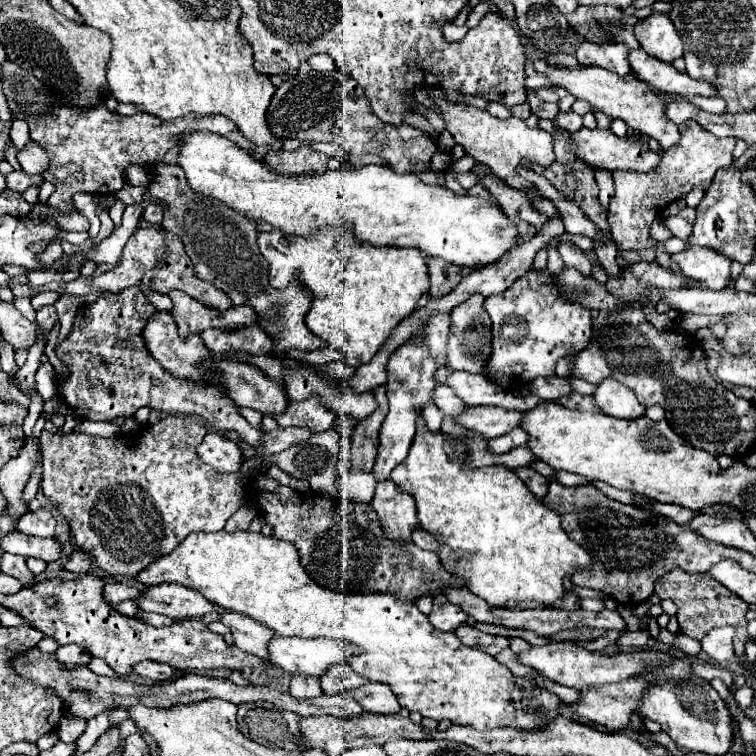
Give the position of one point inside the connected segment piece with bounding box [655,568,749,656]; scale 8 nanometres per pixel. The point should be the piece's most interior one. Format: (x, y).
(703, 604)

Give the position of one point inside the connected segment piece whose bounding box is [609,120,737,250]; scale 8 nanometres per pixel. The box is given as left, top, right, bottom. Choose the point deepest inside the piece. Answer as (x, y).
(692, 162)

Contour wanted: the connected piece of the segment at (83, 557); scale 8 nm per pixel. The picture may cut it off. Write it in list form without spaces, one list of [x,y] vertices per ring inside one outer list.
[[[77,550],[77,552],[71,554],[65,568],[75,572],[75,574],[85,574],[91,568],[91,556],[87,552],[83,552],[83,550]]]

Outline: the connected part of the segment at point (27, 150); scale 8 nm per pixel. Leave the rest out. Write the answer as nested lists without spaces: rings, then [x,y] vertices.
[[[27,142],[19,152],[17,152],[17,160],[21,164],[21,170],[27,174],[43,174],[45,168],[49,168],[49,156],[45,152],[45,148],[41,148],[41,144],[37,142]]]

